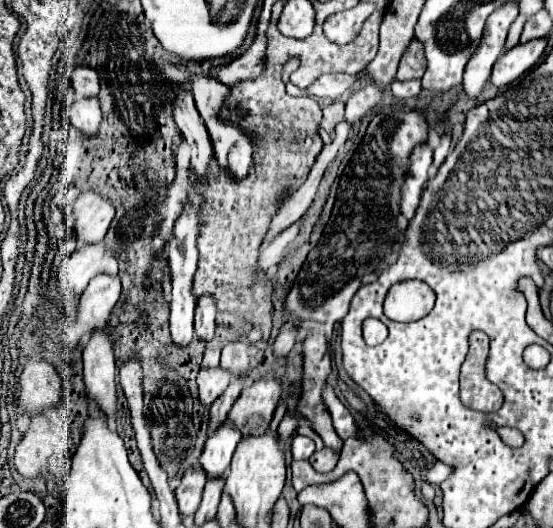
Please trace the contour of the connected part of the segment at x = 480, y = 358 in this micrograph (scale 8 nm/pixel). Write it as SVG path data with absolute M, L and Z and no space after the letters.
M471 331L469 353L461 365L461 401L465 407L491 413L503 405L503 393L485 379L485 359L489 337L483 331Z

